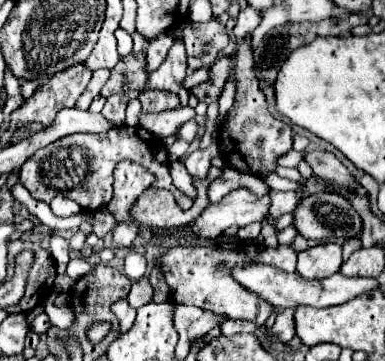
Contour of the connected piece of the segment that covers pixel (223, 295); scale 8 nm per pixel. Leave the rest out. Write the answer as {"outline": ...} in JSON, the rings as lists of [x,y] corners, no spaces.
{"outline":[[[238,245],[234,249],[222,249],[222,247],[174,247],[166,251],[160,259],[160,269],[166,277],[166,283],[170,287],[170,299],[176,303],[184,305],[194,305],[204,311],[216,313],[216,315],[226,315],[230,319],[240,319],[240,321],[254,321],[258,325],[264,325],[268,315],[274,311],[270,303],[260,299],[258,295],[252,295],[250,291],[244,291],[240,283],[236,283],[228,275],[228,267],[220,269],[218,263],[226,261],[228,267],[234,267],[236,263],[268,263],[272,267],[284,267],[284,271],[296,271],[296,251],[288,247],[276,247],[268,249],[264,247],[256,259],[250,259],[246,255],[244,245]]]}

